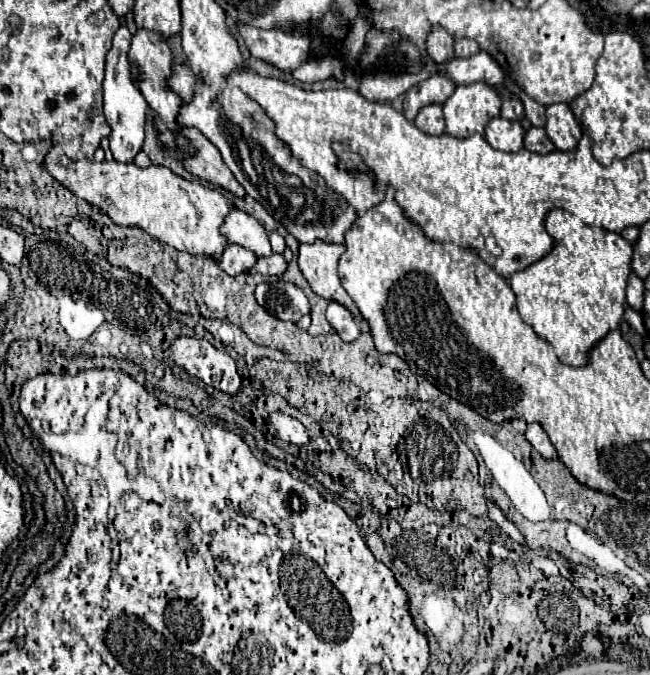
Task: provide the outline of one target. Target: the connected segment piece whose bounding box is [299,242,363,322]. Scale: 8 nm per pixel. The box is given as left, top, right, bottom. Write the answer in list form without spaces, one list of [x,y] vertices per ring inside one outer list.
[[[313,242],[299,246],[299,268],[307,278],[309,286],[315,294],[323,296],[325,300],[339,302],[341,306],[349,308],[357,322],[361,322],[361,312],[355,302],[349,298],[345,288],[341,286],[337,274],[337,262],[343,254],[343,244],[327,244],[327,242]]]

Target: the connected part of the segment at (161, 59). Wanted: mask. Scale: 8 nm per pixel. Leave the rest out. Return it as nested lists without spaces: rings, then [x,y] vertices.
[[[145,28],[137,30],[135,36],[133,36],[133,40],[131,40],[129,60],[135,62],[135,64],[139,66],[139,70],[141,70],[141,82],[139,82],[137,86],[139,86],[141,94],[145,96],[147,104],[159,114],[159,120],[165,122],[167,128],[177,130],[175,118],[177,118],[177,112],[179,112],[179,108],[181,108],[181,102],[179,102],[179,96],[177,96],[177,94],[173,94],[173,92],[169,92],[169,90],[165,88],[165,80],[167,80],[167,76],[171,74],[171,60],[173,60],[173,58],[171,58],[171,50],[169,50],[167,40],[163,38],[163,34],[153,32],[153,30],[145,30]]]

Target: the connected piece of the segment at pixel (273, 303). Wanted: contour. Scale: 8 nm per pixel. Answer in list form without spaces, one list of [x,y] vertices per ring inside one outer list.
[[[269,280],[257,284],[255,300],[279,320],[297,322],[301,316],[309,314],[307,296],[295,284],[283,280]]]

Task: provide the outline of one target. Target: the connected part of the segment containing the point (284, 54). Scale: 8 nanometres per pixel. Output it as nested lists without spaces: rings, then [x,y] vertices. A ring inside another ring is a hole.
[[[239,24],[239,34],[253,58],[259,58],[283,72],[291,72],[309,60],[309,40],[283,30],[263,30]]]

